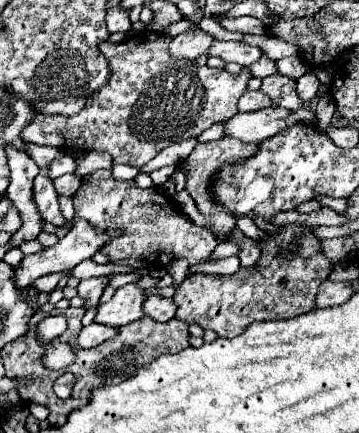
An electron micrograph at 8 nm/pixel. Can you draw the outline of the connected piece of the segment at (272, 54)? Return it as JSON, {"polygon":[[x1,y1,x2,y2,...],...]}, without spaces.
{"polygon":[[246,35,244,43,256,45,260,47,270,59,282,59,282,57,290,57,290,55,298,55,298,45,290,45,286,41,280,41,278,37,258,37,258,35]]}

